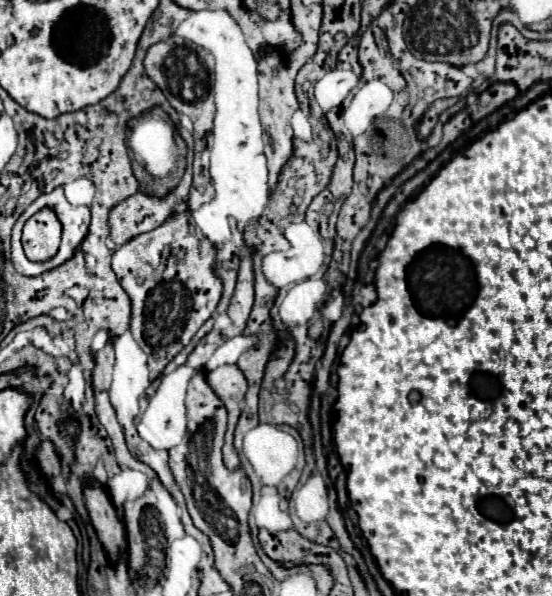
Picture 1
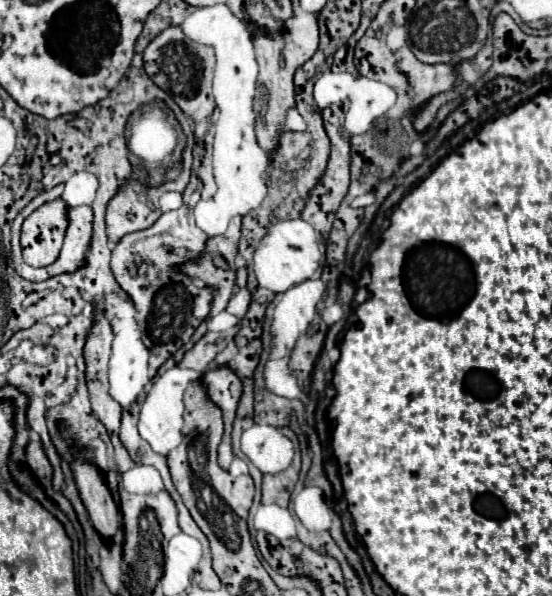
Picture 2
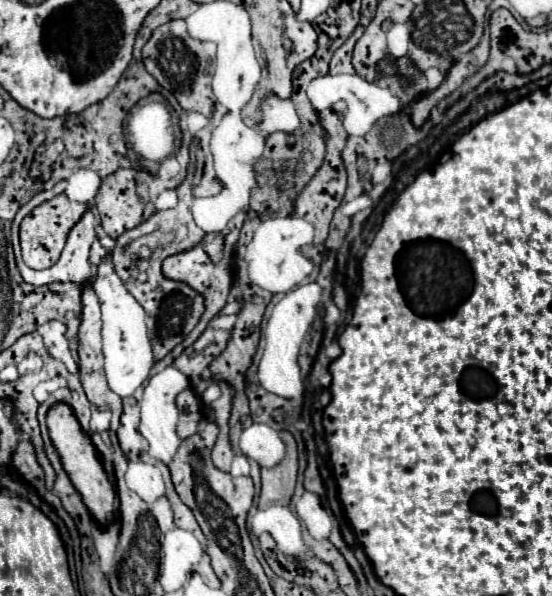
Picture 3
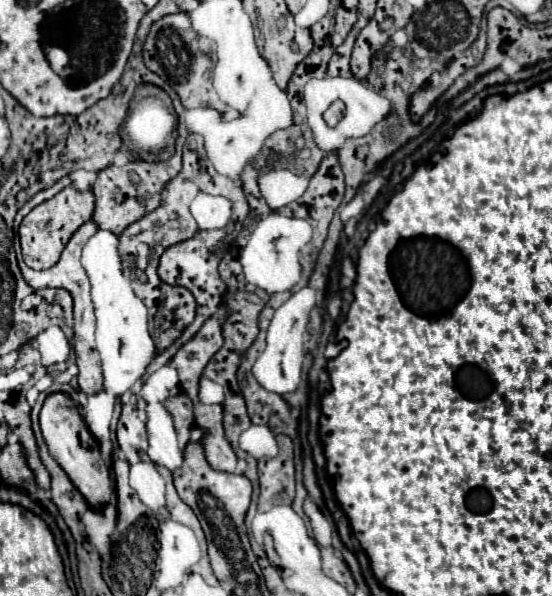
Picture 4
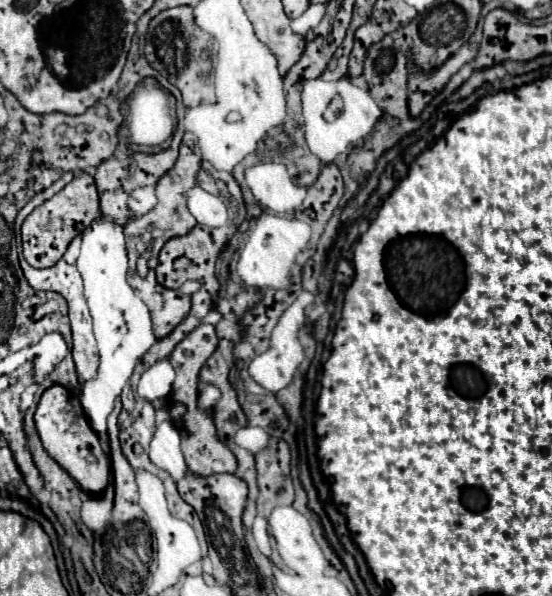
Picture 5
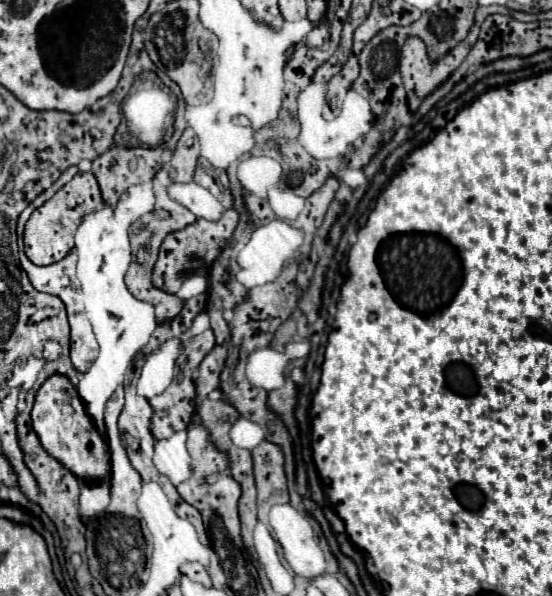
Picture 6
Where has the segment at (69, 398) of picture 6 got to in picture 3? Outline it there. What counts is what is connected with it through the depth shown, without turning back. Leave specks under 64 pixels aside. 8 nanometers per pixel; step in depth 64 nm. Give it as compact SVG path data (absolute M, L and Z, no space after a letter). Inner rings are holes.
M58 402L56 406L52 406L46 414L46 426L48 426L48 432L50 432L50 440L62 460L62 466L64 470L68 472L70 476L70 482L74 484L74 488L80 492L84 504L88 506L90 514L100 522L100 524L108 524L108 520L112 518L114 514L114 504L116 504L116 492L114 492L114 486L110 484L106 472L104 472L104 466L102 466L102 460L98 456L98 450L96 446L92 444L90 436L82 430L76 414L72 412L72 408L64 402Z

